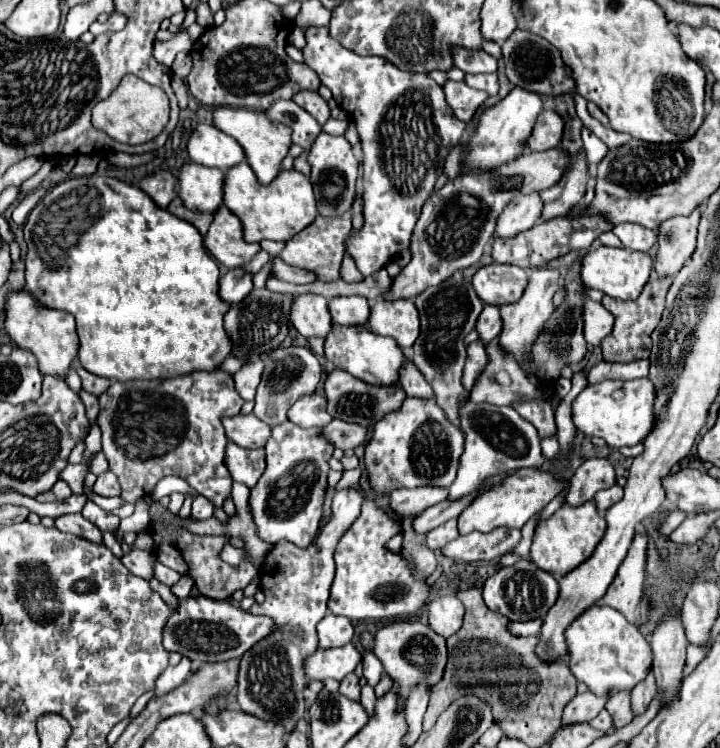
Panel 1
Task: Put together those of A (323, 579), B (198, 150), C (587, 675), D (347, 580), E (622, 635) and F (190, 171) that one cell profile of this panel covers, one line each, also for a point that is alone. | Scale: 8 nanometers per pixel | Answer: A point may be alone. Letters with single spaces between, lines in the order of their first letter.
A
B
C E
D
F

